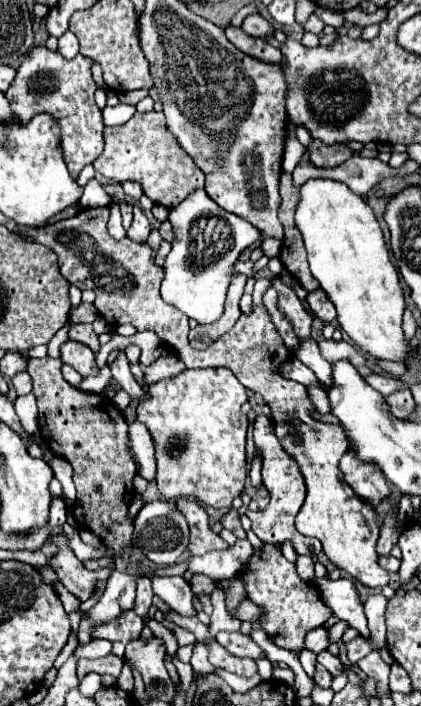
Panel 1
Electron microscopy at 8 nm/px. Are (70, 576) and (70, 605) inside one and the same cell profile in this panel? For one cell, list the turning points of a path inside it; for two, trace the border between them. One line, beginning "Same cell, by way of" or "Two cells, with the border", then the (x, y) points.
Two cells, with the border (59, 580), (76, 597), (78, 597), (78, 599), (80, 599), (81, 602)

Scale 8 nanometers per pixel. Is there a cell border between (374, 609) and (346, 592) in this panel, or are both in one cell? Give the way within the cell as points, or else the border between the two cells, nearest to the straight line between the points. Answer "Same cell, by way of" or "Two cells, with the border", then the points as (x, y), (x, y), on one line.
Two cells, with the border (363, 605), (371, 637), (373, 638), (373, 641), (381, 648)

